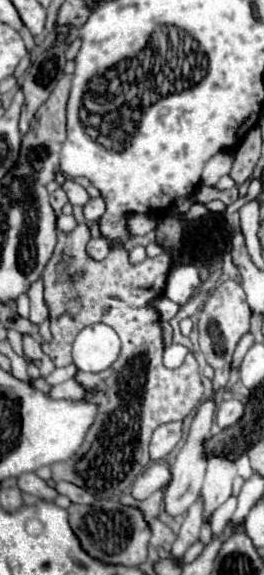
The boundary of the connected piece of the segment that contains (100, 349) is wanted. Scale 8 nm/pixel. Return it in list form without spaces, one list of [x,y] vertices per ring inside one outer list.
[[[96,323],[96,325],[90,325],[90,327],[84,327],[78,337],[74,339],[74,345],[72,345],[72,357],[74,362],[70,365],[76,365],[80,371],[90,371],[90,373],[98,373],[98,371],[104,371],[108,369],[116,357],[120,353],[120,339],[116,335],[114,329],[110,329],[108,325],[102,325],[102,323]]]

